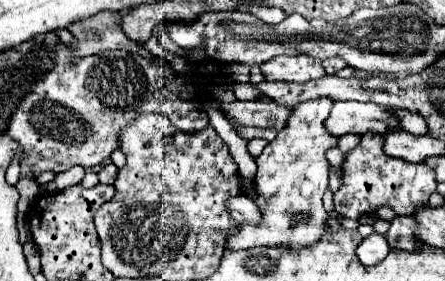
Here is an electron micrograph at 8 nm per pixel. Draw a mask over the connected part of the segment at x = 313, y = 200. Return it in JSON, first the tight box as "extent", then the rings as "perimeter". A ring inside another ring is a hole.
{"extent":[225,97,339,249],"perimeter":[[[319,97],[313,101],[305,101],[299,103],[291,109],[291,115],[287,119],[287,125],[279,131],[279,135],[265,147],[263,155],[259,155],[257,159],[257,177],[255,177],[255,185],[259,191],[259,199],[255,201],[263,213],[263,219],[259,225],[241,225],[239,233],[233,235],[231,239],[227,239],[225,247],[227,249],[249,249],[249,247],[269,247],[269,245],[289,245],[289,247],[307,247],[315,241],[321,239],[321,235],[325,233],[325,221],[329,221],[329,213],[323,209],[323,193],[329,187],[329,161],[325,157],[325,153],[333,147],[337,147],[339,137],[333,137],[327,129],[325,129],[325,119],[329,117],[331,105],[335,101],[331,97]],[[295,213],[307,213],[309,219],[305,223],[295,223],[293,215]]]}

